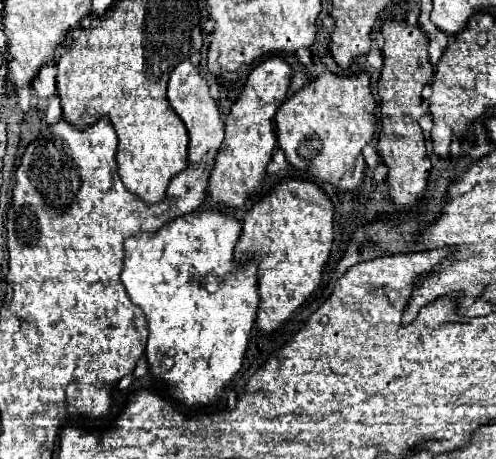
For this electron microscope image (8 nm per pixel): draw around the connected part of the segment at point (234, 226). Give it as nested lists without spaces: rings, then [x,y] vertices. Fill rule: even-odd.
[[[202,211],[198,215],[182,215],[164,225],[156,235],[136,235],[126,239],[126,257],[120,279],[134,305],[144,311],[148,323],[146,359],[154,379],[166,385],[166,393],[188,409],[216,405],[226,385],[242,369],[248,337],[256,321],[258,293],[256,293],[256,267],[248,265],[234,269],[234,247],[240,237],[240,223],[222,211]],[[212,275],[216,285],[206,287],[204,279]]]

